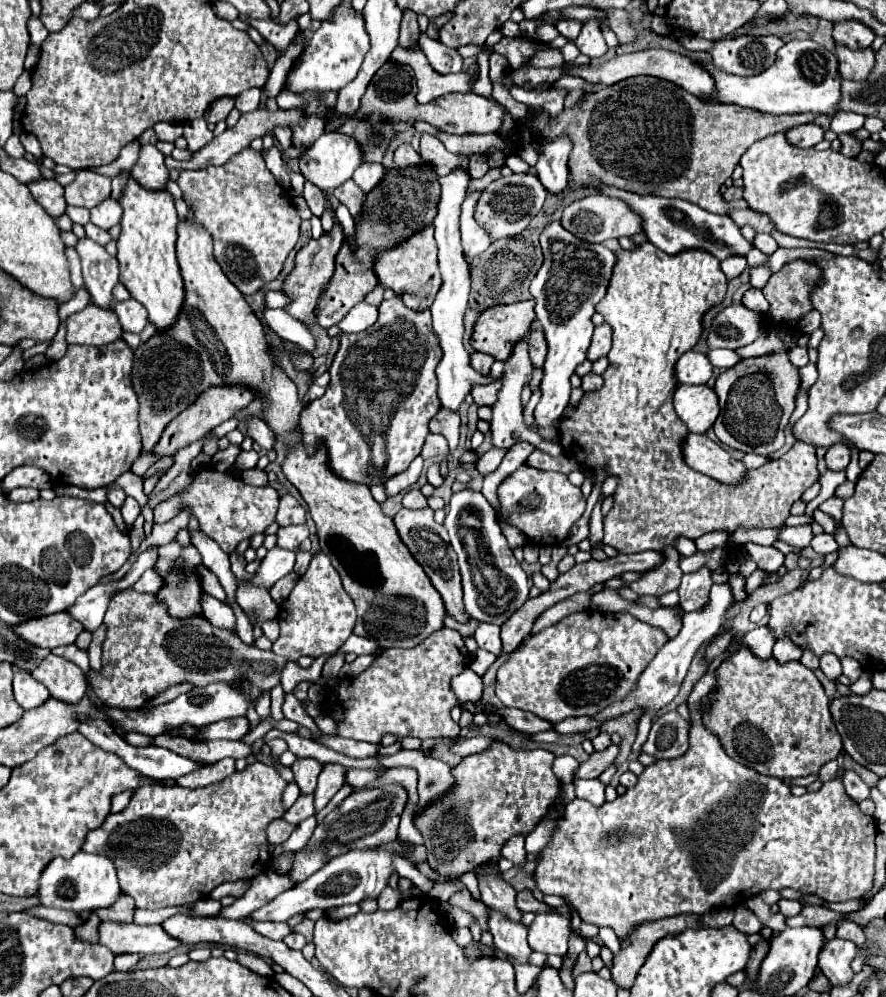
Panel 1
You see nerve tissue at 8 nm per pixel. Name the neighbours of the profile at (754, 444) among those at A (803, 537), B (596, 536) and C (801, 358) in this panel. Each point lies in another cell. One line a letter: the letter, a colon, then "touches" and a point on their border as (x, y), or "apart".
A: apart
B: apart
C: touches (790, 360)

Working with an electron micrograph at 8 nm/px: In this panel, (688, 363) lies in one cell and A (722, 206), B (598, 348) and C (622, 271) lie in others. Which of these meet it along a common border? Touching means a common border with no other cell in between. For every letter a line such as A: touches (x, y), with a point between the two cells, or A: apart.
A: apart
B: apart
C: touches (675, 362)

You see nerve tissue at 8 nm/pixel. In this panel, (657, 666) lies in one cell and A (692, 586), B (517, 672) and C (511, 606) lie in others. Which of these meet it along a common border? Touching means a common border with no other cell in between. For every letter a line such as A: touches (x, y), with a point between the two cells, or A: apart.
A: touches (701, 606)
B: touches (637, 682)
C: apart

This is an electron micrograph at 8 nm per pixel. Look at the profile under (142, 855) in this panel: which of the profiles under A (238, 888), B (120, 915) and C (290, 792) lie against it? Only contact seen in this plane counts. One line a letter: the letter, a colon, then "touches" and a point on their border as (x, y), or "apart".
A: touches (225, 882)
B: touches (132, 898)
C: touches (281, 796)

